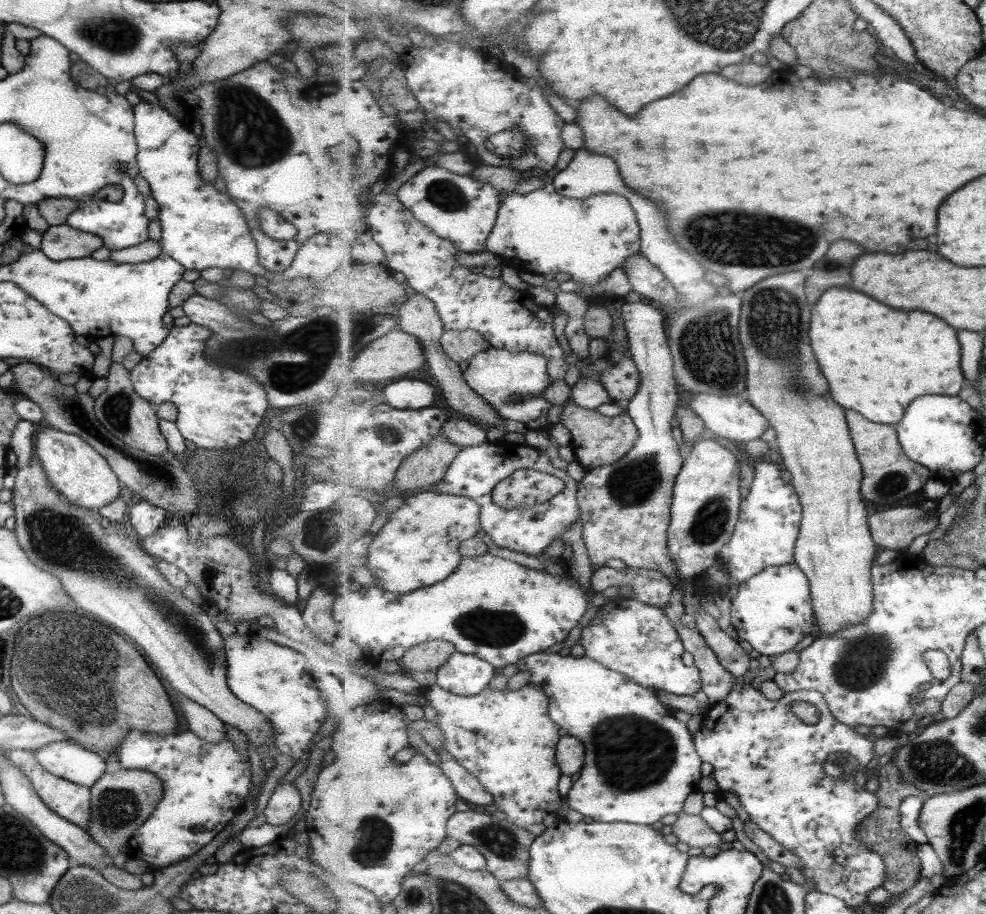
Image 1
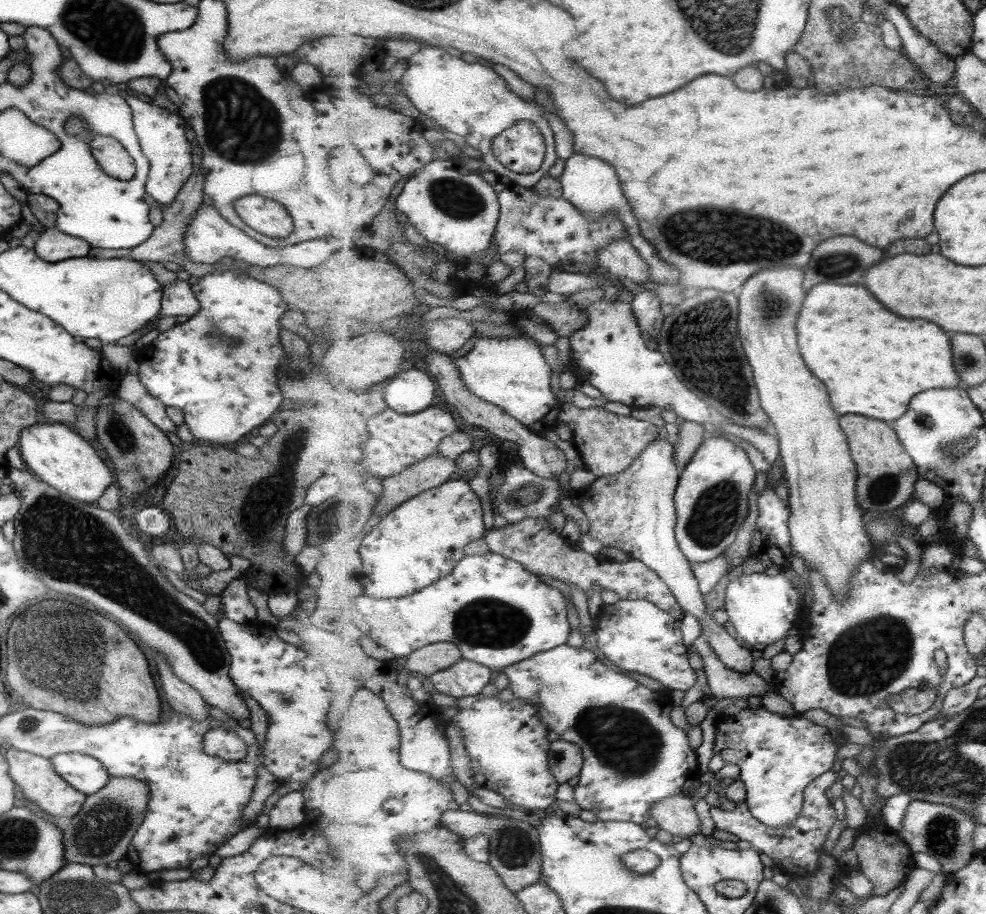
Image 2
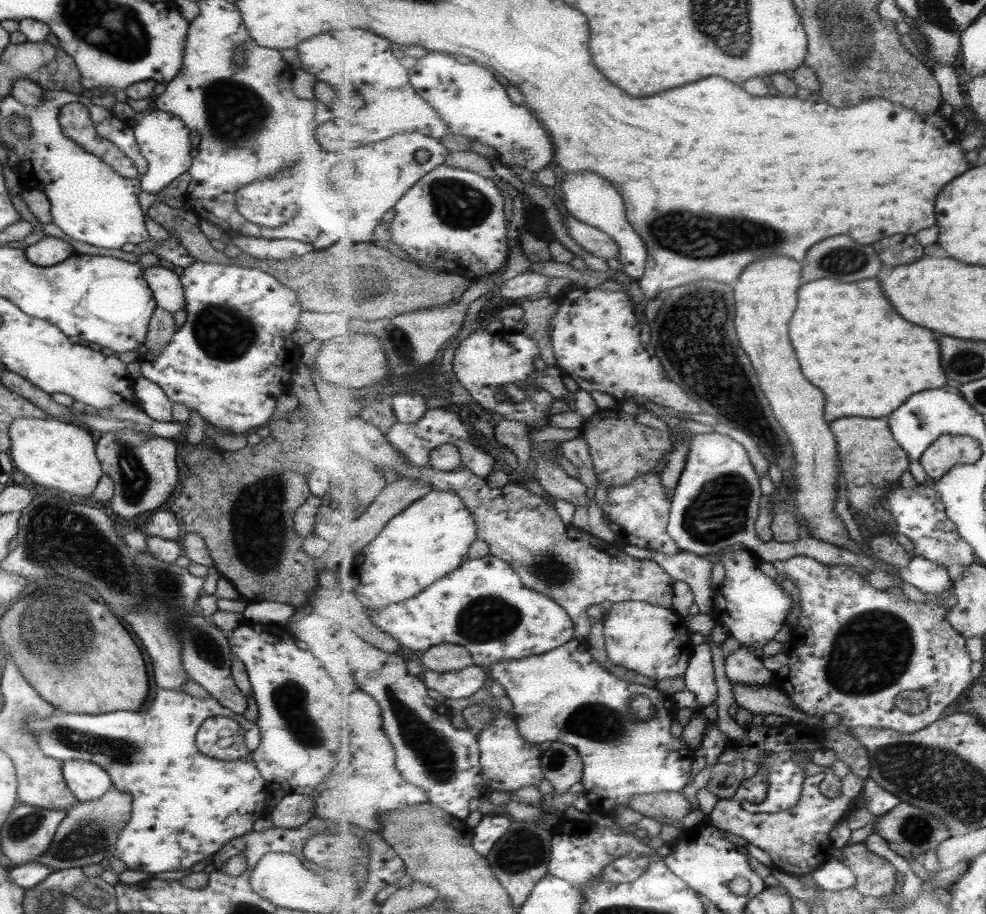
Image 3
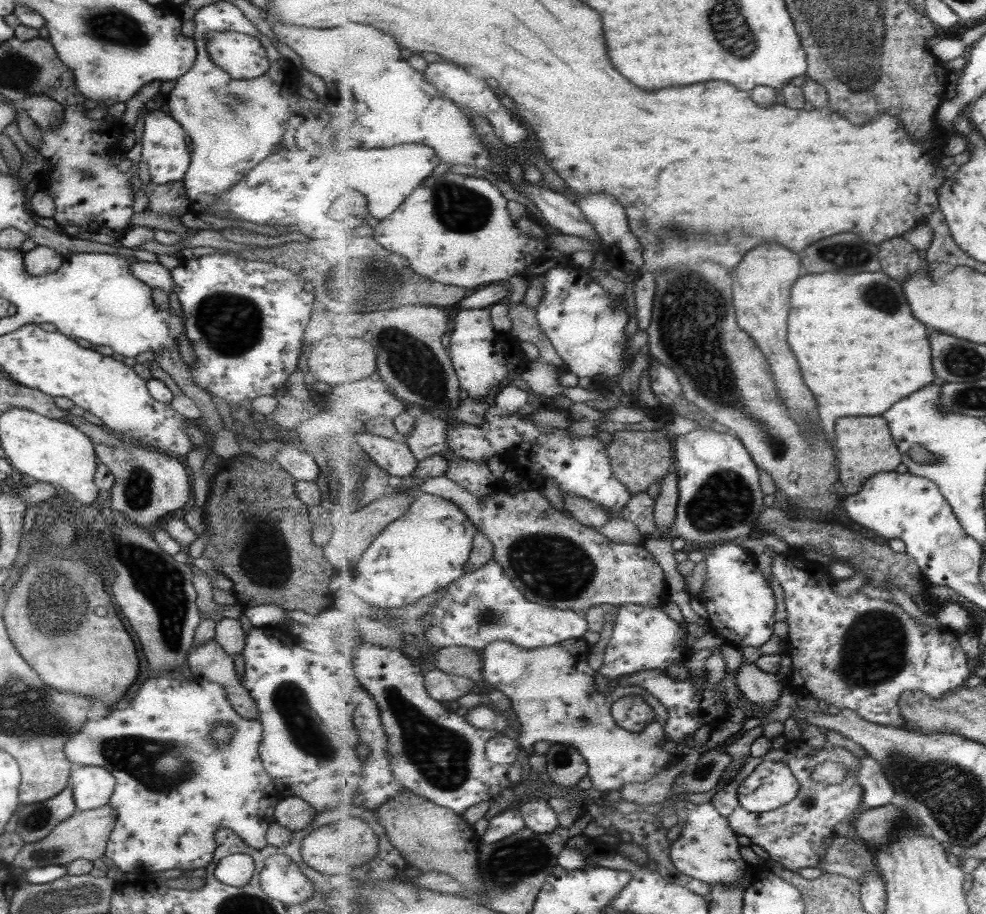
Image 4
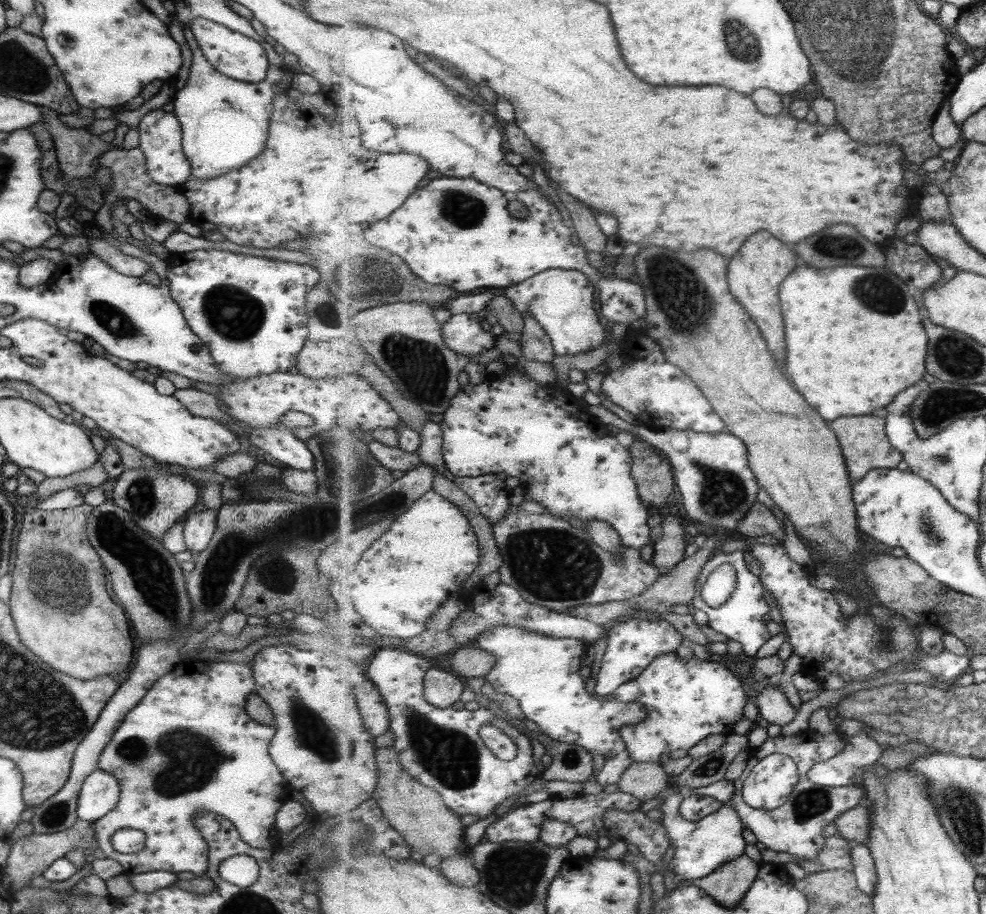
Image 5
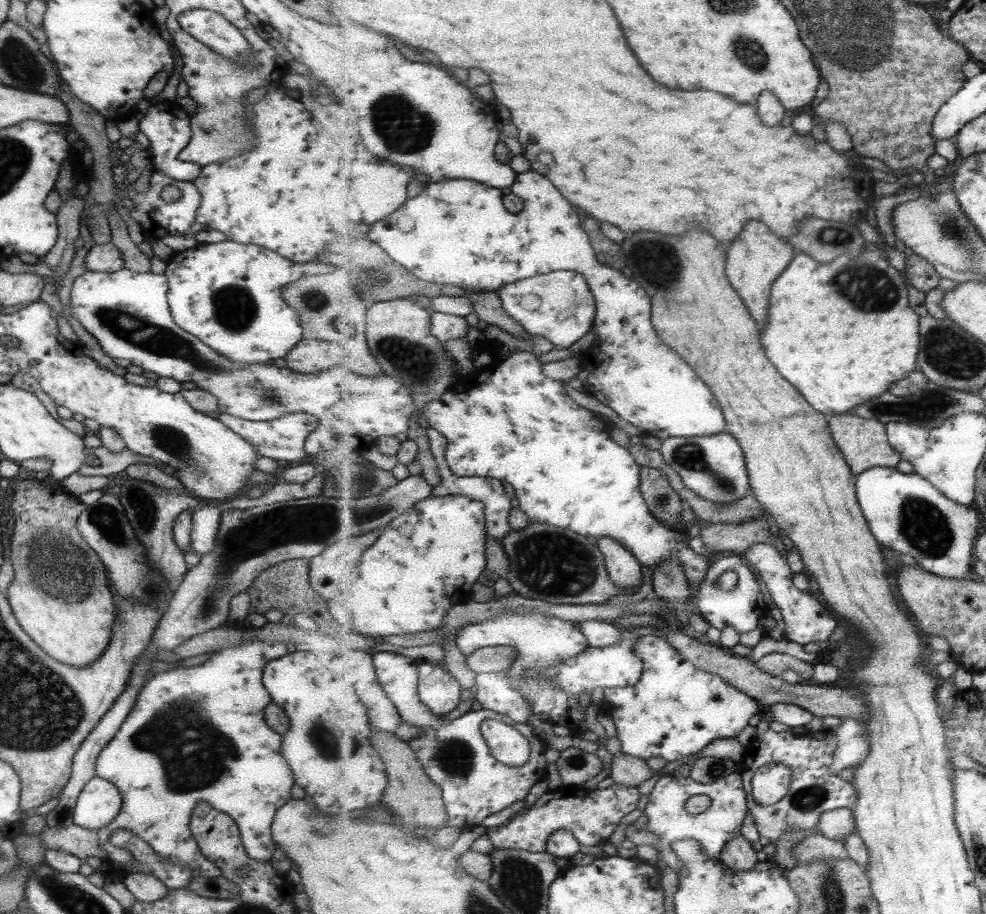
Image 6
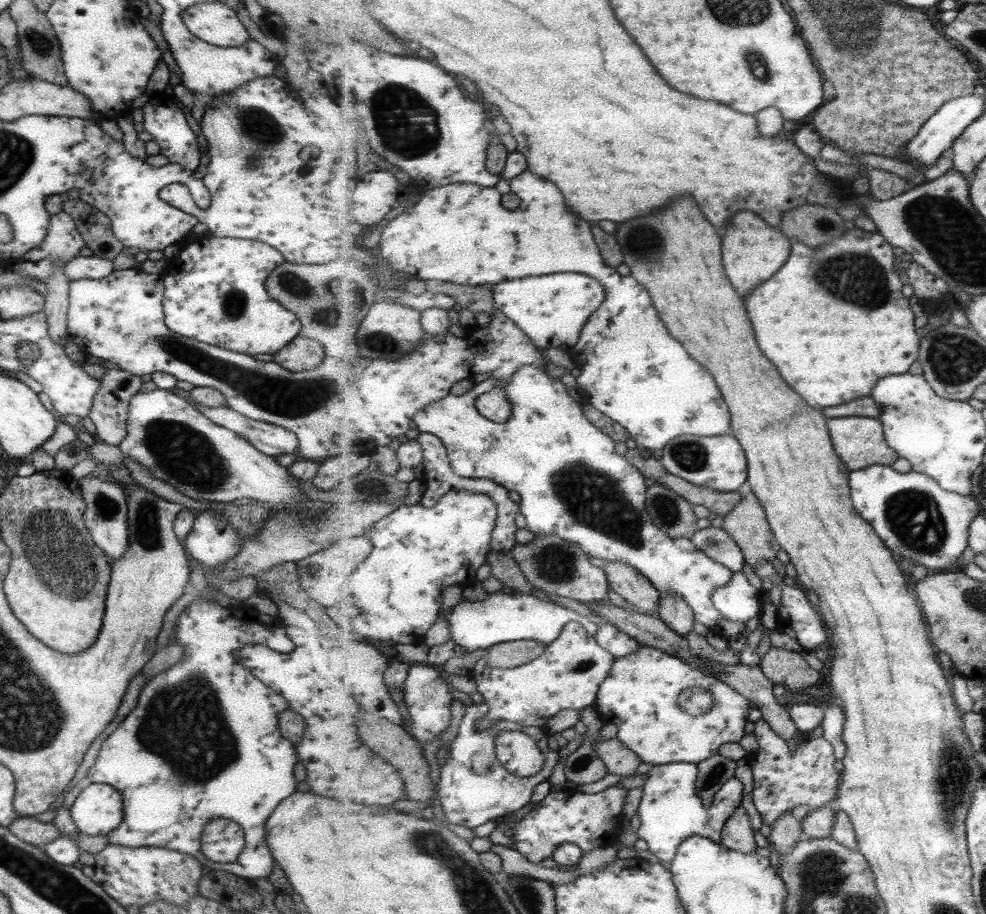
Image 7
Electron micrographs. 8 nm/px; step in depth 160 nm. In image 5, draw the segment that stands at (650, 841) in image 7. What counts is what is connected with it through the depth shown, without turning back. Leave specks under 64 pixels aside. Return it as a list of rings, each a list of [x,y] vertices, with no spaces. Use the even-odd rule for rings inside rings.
[[[725,779],[697,790],[691,787],[678,788],[671,781],[669,786],[658,794],[662,798],[662,805],[659,806],[659,809],[663,812],[661,821],[665,825],[670,843],[675,847],[672,862],[673,869],[675,869],[679,879],[703,878],[715,872],[719,866],[723,866],[727,861],[743,856],[747,840],[743,838],[743,830],[745,830],[743,821],[737,809],[732,805],[735,789],[735,783]],[[694,794],[712,796],[720,800],[724,805],[708,817],[701,818],[698,821],[688,821],[681,816],[680,806],[683,800]]]

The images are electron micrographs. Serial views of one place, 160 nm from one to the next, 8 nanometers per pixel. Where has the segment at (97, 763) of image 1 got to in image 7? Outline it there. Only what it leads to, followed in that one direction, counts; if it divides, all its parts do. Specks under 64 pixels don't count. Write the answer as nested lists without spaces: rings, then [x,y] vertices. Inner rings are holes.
[[[90,783],[68,808],[78,830],[89,836],[107,836],[123,820],[122,796],[107,784]]]

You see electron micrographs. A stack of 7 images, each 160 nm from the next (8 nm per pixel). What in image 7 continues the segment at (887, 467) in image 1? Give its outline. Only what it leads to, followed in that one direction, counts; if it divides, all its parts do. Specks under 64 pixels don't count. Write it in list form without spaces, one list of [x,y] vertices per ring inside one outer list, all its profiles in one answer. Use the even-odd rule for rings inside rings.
[[[863,416],[829,417],[830,434],[838,455],[852,471],[866,469],[873,465],[893,466],[899,460],[899,454],[887,444],[884,425],[878,418]]]

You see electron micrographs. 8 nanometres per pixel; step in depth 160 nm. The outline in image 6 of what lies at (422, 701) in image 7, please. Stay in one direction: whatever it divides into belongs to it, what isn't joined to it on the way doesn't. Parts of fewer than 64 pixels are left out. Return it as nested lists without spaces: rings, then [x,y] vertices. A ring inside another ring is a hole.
[[[421,662],[418,666],[420,672],[418,691],[422,701],[434,711],[435,714],[446,715],[453,712],[461,702],[462,684],[445,667],[438,667],[434,662]]]

